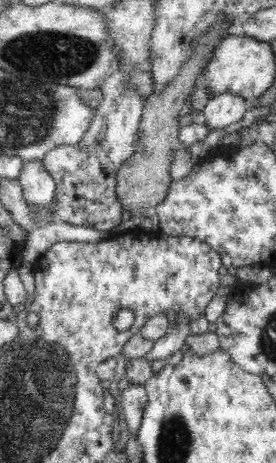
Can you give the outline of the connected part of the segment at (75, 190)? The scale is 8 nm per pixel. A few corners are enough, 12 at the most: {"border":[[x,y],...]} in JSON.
{"border":[[125,64],[83,138],[42,159],[54,221],[110,233],[144,110]]}

